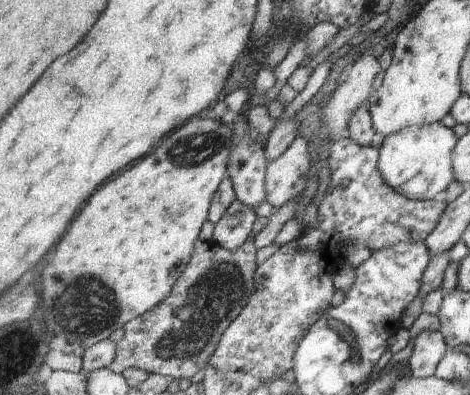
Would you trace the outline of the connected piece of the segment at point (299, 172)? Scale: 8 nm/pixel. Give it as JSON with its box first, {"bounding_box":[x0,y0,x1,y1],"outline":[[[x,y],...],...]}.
{"bounding_box":[266,137,312,207],"outline":[[[295,137],[289,148],[267,166],[266,200],[274,207],[293,202],[306,189],[312,167],[311,148],[304,137]]]}

